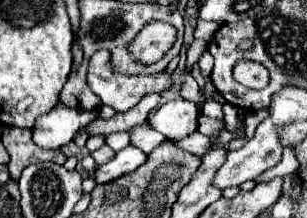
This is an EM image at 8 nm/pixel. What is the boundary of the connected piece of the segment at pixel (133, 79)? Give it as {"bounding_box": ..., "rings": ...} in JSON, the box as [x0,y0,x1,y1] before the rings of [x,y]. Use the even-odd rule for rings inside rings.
{"bounding_box":[87,50,171,113],"rings":[[[103,50],[103,52],[95,52],[95,56],[89,60],[87,84],[101,98],[103,106],[110,106],[118,113],[123,113],[133,108],[145,94],[153,94],[153,92],[163,94],[165,90],[169,90],[171,76],[165,74],[165,72],[159,72],[159,74],[121,74],[121,72],[113,72],[111,54],[107,50]]]}

